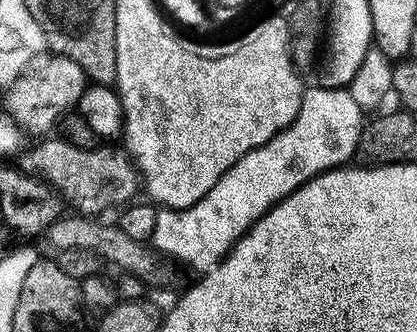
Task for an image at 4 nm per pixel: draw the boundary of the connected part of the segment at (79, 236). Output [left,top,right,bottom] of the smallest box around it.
[46,213,168,284]

